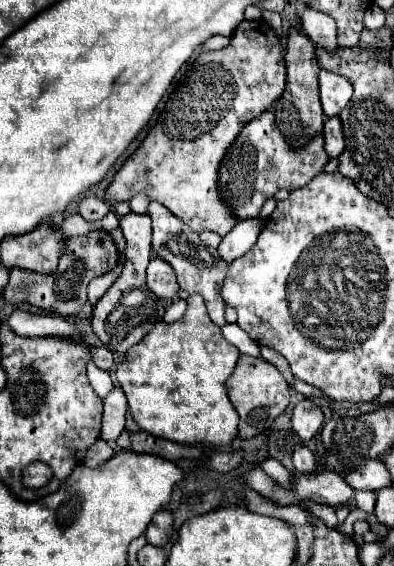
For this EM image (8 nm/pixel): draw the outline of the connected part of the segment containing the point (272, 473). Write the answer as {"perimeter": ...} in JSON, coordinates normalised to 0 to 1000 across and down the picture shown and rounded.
{"perimeter":[[[675,809],[665,820],[660,820],[660,827],[685,841],[685,845],[695,845],[701,852],[711,852],[716,859],[736,859],[736,837],[731,837],[731,830],[706,816],[706,813],[695,813],[695,809]]]}

